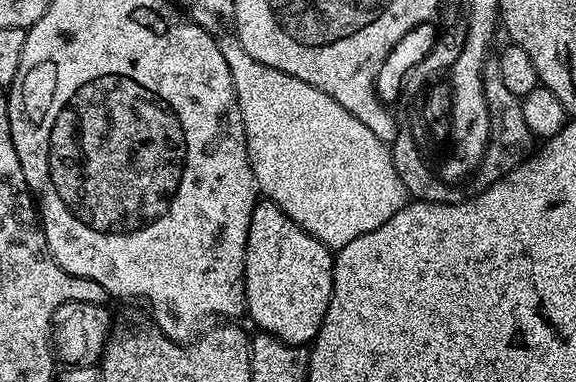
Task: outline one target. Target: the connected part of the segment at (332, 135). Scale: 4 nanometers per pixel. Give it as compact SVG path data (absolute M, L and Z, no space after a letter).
M225 35L217 45L231 72L260 195L331 250L347 246L359 234L379 230L407 202L403 182L395 174L390 145L375 138L335 98L299 82L299 78L291 78L291 74L283 74L283 70L271 70L271 66L255 62L236 35Z

